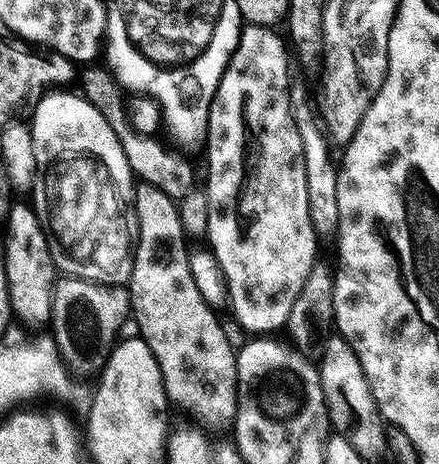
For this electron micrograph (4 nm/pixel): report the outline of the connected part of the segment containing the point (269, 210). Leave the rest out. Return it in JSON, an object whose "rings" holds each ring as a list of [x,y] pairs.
{"rings":[[[247,23],[239,30],[239,42],[229,59],[227,69],[223,72],[223,78],[219,84],[219,92],[216,93],[209,119],[207,120],[207,185],[205,192],[208,199],[208,229],[206,240],[211,240],[210,252],[215,254],[217,263],[227,280],[227,293],[229,300],[229,313],[234,321],[241,323],[241,327],[248,335],[271,335],[274,329],[282,330],[289,319],[289,311],[293,311],[293,303],[297,295],[301,295],[301,287],[305,287],[305,279],[309,279],[309,271],[317,264],[315,257],[315,245],[317,236],[310,223],[309,198],[306,195],[306,171],[303,166],[302,139],[298,135],[293,115],[290,111],[290,87],[293,78],[291,65],[287,62],[289,49],[284,38],[275,34],[276,30],[269,25],[255,25]]]}

